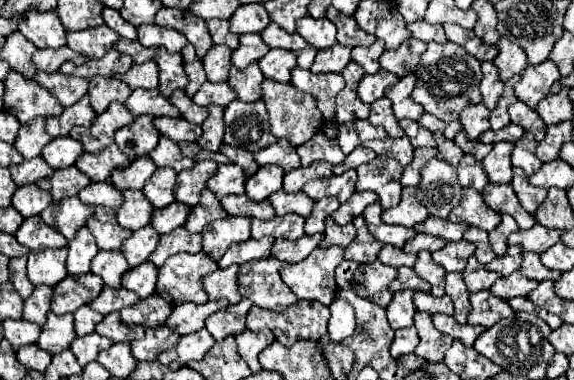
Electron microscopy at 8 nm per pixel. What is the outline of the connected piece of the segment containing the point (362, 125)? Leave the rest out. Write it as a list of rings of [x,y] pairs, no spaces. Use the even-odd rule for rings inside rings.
[[[351,121],[339,125],[339,147],[345,155],[349,155],[357,145],[363,145],[369,139],[385,139],[387,131],[381,127],[373,127],[369,121]]]

